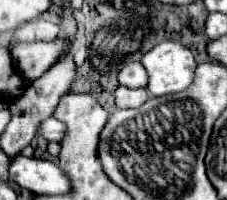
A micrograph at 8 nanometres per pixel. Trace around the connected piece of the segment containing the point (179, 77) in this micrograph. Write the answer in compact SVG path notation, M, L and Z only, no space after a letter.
M165 40L153 46L141 56L141 62L147 70L147 88L153 96L185 90L193 82L193 72L197 68L191 50L173 40Z

